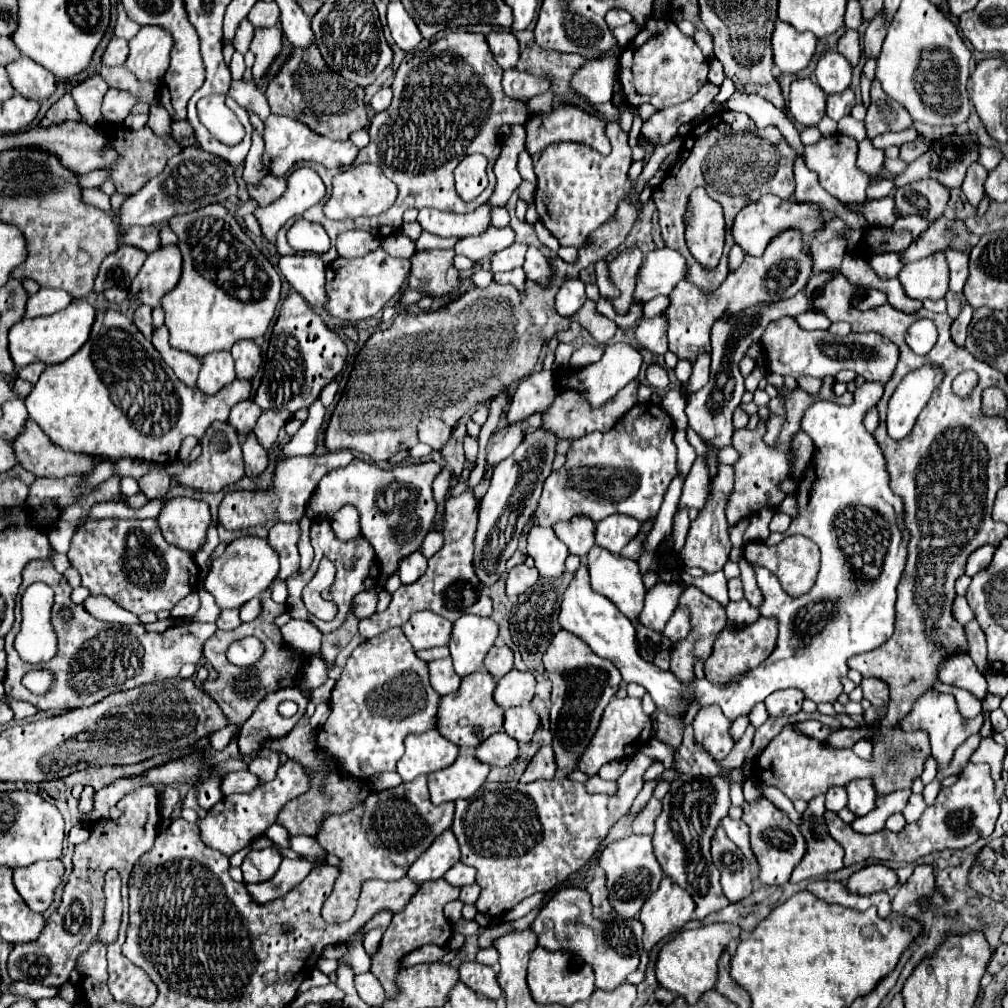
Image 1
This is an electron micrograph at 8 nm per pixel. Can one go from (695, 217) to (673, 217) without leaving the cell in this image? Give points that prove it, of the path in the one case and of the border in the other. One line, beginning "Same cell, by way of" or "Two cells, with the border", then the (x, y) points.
Two cells, with the border (687, 245), (686, 239), (684, 238), (684, 214), (686, 213), (686, 206), (688, 205), (689, 195), (695, 190)

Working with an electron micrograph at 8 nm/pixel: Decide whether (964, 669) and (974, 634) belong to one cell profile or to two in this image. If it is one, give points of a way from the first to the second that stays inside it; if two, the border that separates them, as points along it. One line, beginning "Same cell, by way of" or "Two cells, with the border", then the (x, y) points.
Two cells, with the border (968, 654), (971, 656), (972, 662), (974, 662), (974, 664), (977, 666), (977, 669), (982, 674), (984, 674)

